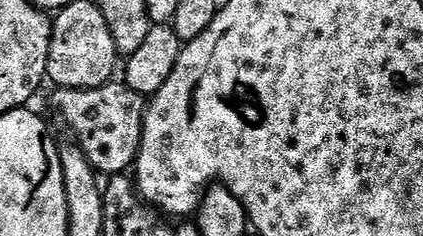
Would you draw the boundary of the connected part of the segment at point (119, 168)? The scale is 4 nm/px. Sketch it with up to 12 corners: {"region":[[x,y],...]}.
{"region":[[57,88],[52,105],[97,174],[133,168],[145,94]]}

